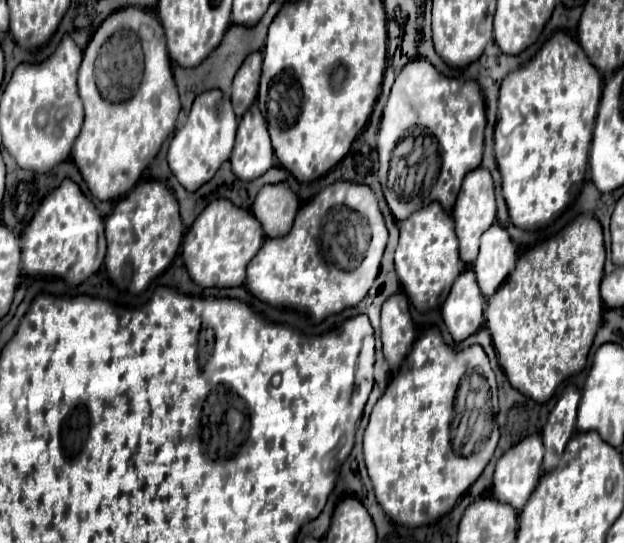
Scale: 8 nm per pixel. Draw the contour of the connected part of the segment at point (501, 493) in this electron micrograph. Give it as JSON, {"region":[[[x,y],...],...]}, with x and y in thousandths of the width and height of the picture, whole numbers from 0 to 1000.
{"region":[[[853,799],[843,810],[837,810],[833,818],[821,821],[795,855],[792,895],[788,895],[792,917],[798,924],[817,928],[827,943],[837,943],[843,921],[856,906],[856,899],[869,877],[869,843],[872,843],[872,818],[869,818],[869,807],[862,799]]]}

